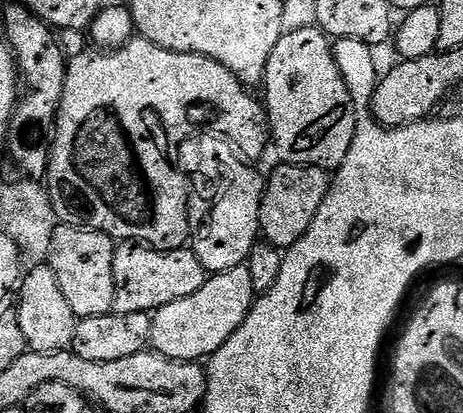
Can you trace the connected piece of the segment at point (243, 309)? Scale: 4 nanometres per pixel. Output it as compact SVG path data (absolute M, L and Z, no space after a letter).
M247 264L213 273L194 295L186 295L186 299L178 299L152 313L151 348L170 359L203 362L216 353L238 327L242 327L246 315L252 310L253 300Z

